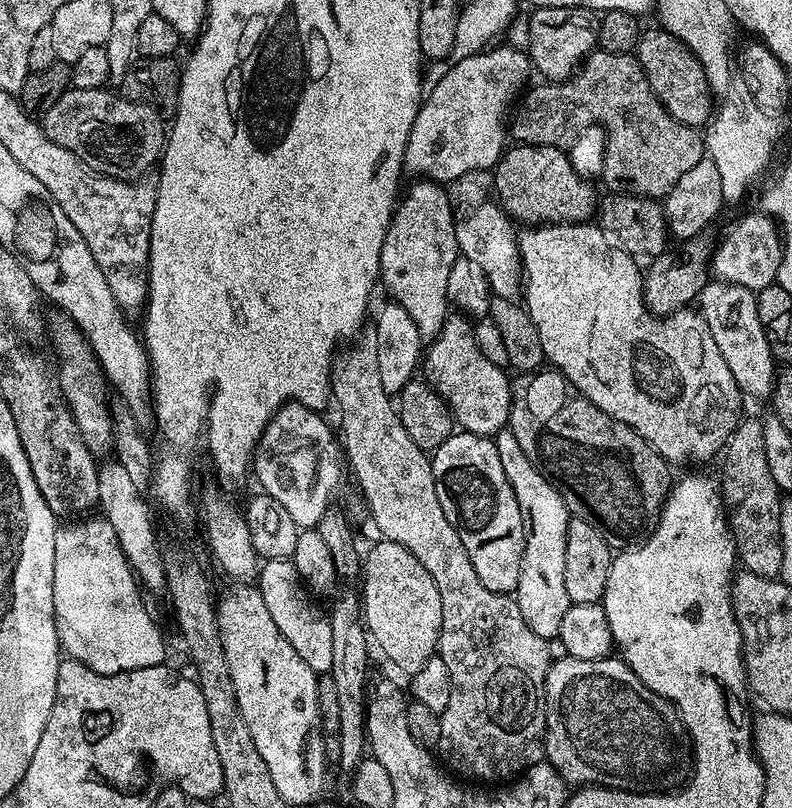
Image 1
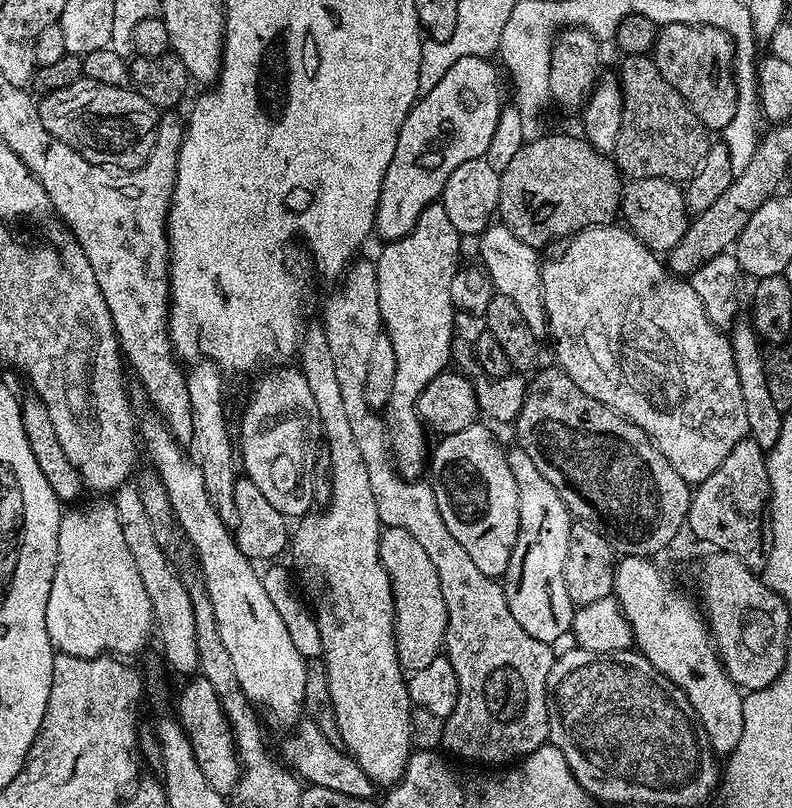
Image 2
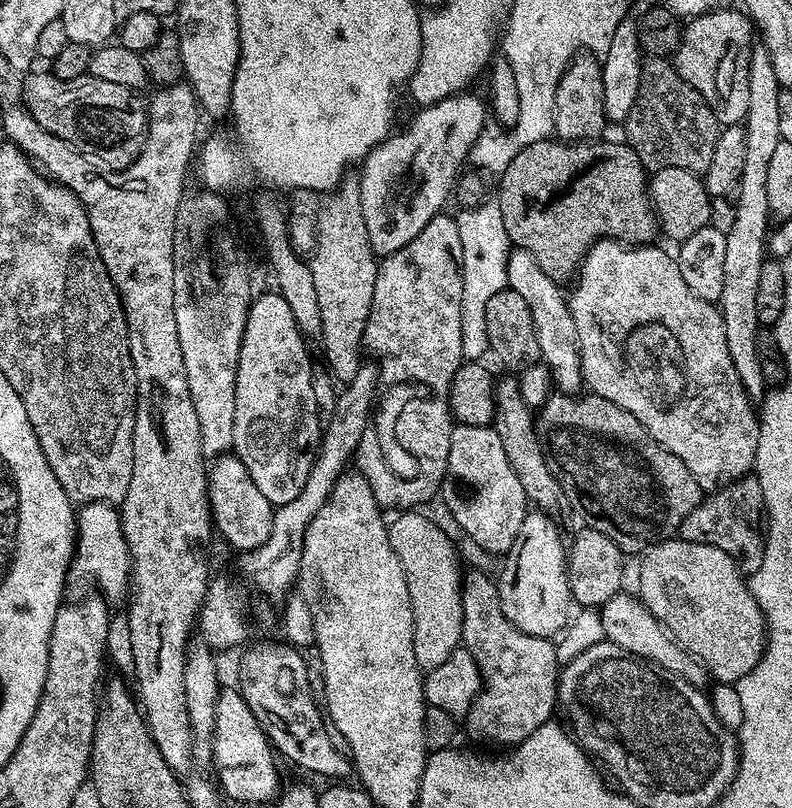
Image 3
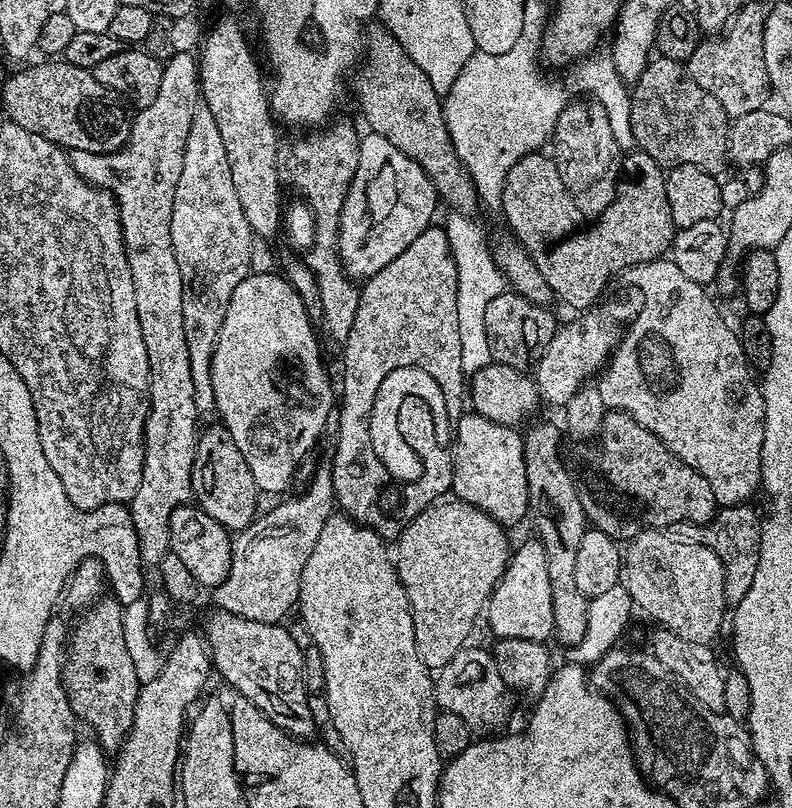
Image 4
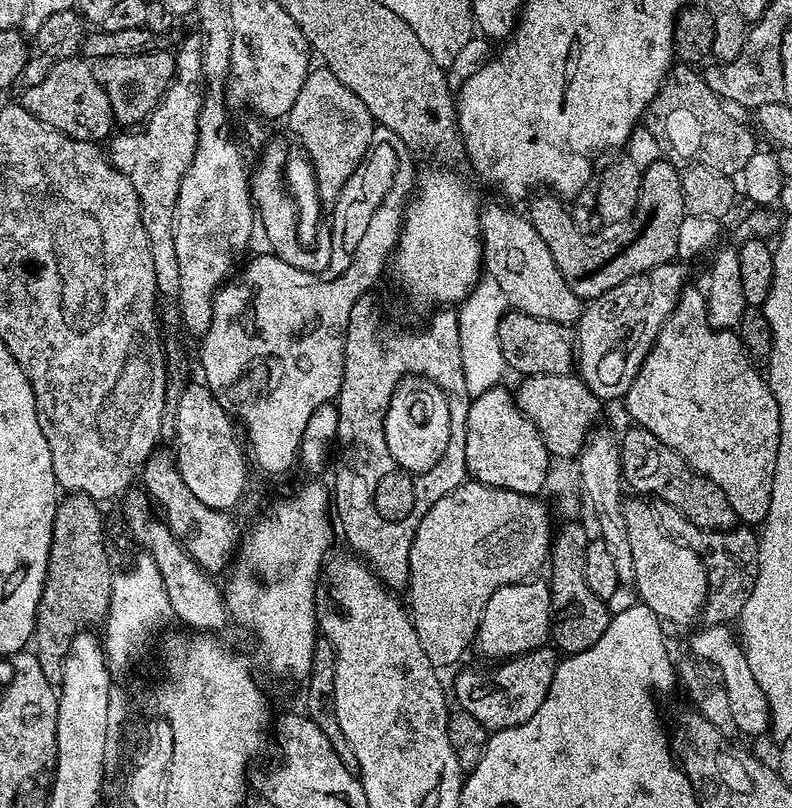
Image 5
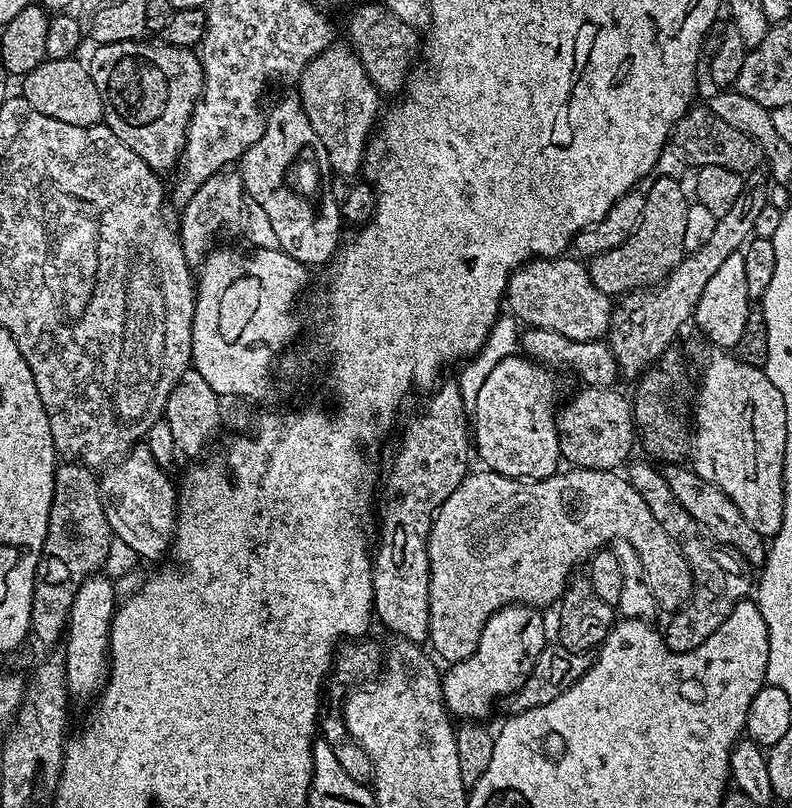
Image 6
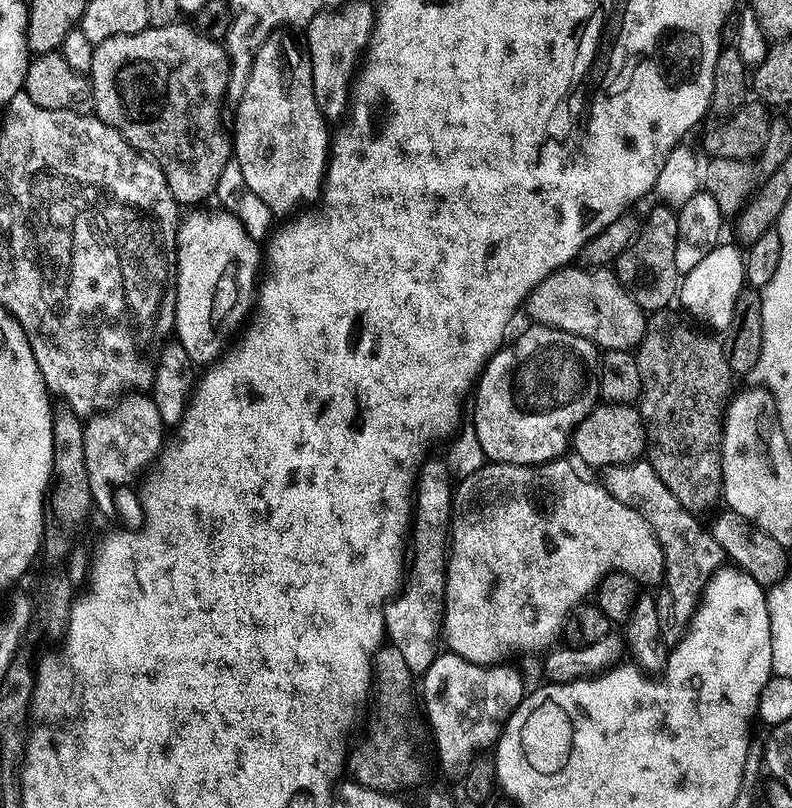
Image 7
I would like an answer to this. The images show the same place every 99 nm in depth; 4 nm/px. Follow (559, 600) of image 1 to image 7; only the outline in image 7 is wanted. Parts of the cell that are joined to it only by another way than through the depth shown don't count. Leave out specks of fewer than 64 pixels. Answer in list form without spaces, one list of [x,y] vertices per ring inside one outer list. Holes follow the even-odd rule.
[[[445,651],[422,674],[424,710],[436,735],[440,764],[456,778],[463,777],[478,754],[495,745],[512,712],[524,700],[526,687],[519,674],[504,667],[475,664]]]

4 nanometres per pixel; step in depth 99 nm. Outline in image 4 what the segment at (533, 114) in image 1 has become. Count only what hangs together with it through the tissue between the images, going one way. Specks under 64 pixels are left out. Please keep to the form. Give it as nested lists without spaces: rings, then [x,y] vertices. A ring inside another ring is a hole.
[[[661,55],[649,59],[630,95],[632,129],[639,151],[649,152],[664,166],[689,164],[712,170],[719,160],[728,160],[730,117],[714,94],[706,94],[698,82],[690,79],[681,61]]]

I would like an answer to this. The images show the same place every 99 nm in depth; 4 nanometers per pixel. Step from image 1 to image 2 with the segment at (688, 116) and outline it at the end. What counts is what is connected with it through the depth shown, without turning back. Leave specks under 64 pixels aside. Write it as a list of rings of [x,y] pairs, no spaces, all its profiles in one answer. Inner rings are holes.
[[[666,24],[657,31],[654,59],[662,78],[692,105],[709,130],[723,130],[736,113],[736,74],[732,37],[713,24]]]

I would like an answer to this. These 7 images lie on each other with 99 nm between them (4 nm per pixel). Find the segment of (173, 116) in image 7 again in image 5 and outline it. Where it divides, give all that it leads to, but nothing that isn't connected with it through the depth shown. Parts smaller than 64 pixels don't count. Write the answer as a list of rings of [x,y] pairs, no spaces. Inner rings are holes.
[[[171,51],[134,54],[134,58],[102,58],[92,64],[94,78],[98,78],[106,98],[110,98],[113,121],[117,125],[128,124],[124,126],[144,124],[172,85],[175,72],[176,57]]]

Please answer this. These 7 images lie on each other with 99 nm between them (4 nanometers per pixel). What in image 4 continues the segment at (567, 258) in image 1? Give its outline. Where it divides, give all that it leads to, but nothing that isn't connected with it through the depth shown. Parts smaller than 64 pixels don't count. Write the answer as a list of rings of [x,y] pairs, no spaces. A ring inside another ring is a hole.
[[[670,258],[651,260],[648,264],[638,264],[627,273],[626,279],[644,295],[644,305],[638,308],[633,315],[626,331],[619,337],[606,367],[599,373],[598,387],[605,409],[625,412],[627,416],[632,416],[634,422],[646,426],[646,430],[650,430],[650,434],[657,436],[679,460],[686,462],[686,466],[698,470],[698,474],[702,474],[702,478],[706,478],[706,482],[710,482],[710,490],[714,490],[717,505],[735,508],[737,504],[748,504],[751,496],[755,492],[759,493],[762,488],[760,467],[762,466],[762,442],[764,441],[764,399],[760,393],[757,377],[756,380],[752,377],[754,369],[742,350],[737,329],[733,325],[731,328],[724,321],[719,306],[712,301],[713,293],[705,285],[686,278],[686,274],[682,274],[682,270],[678,270],[678,266]]]

